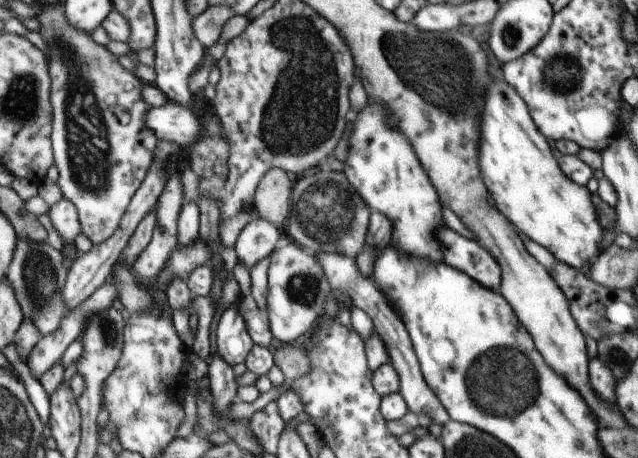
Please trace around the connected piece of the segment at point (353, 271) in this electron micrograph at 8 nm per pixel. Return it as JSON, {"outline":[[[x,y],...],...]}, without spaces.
{"outline":[[[320,251],[316,257],[320,261],[322,269],[324,269],[324,277],[328,279],[331,291],[342,291],[342,293],[346,293],[352,299],[352,305],[362,309],[370,317],[370,320],[374,321],[376,332],[380,335],[380,339],[384,341],[386,349],[388,349],[390,363],[399,373],[399,393],[404,397],[409,412],[426,413],[432,419],[433,423],[438,423],[438,425],[446,424],[449,421],[448,413],[438,400],[438,397],[426,384],[422,376],[420,363],[412,348],[408,331],[406,331],[406,327],[404,327],[401,318],[388,305],[386,297],[378,291],[378,287],[374,287],[374,283],[370,279],[366,279],[360,273],[360,269],[356,267],[355,259],[344,257],[344,255],[338,253],[324,253],[324,251]]]}

